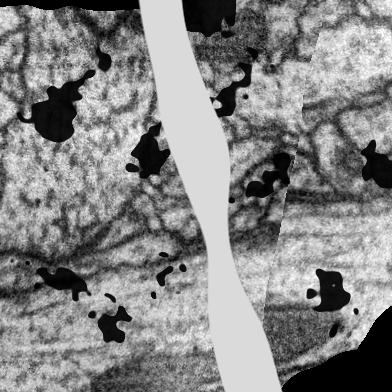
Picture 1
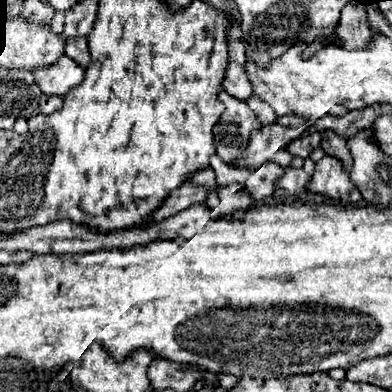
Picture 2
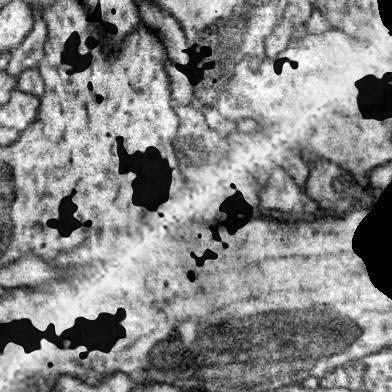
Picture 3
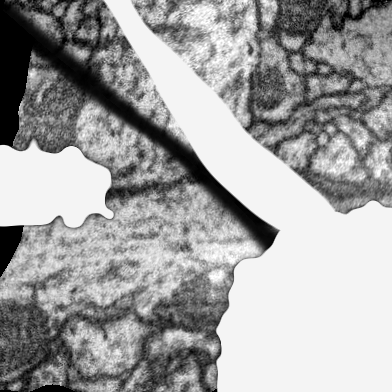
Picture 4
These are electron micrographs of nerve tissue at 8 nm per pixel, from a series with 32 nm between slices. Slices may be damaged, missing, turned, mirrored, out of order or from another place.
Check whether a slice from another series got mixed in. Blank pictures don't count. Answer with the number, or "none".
none

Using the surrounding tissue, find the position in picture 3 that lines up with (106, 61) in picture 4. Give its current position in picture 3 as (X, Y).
(56, 110)

